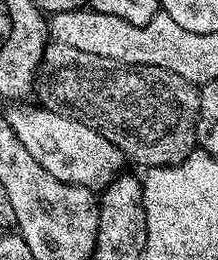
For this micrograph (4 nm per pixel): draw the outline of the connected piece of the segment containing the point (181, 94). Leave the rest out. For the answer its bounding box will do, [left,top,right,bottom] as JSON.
[34,42,200,168]

